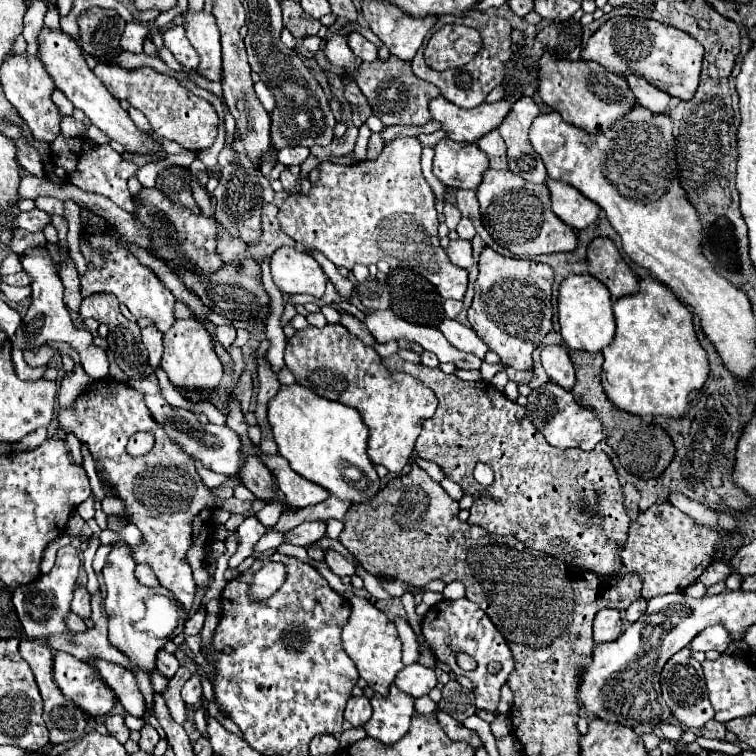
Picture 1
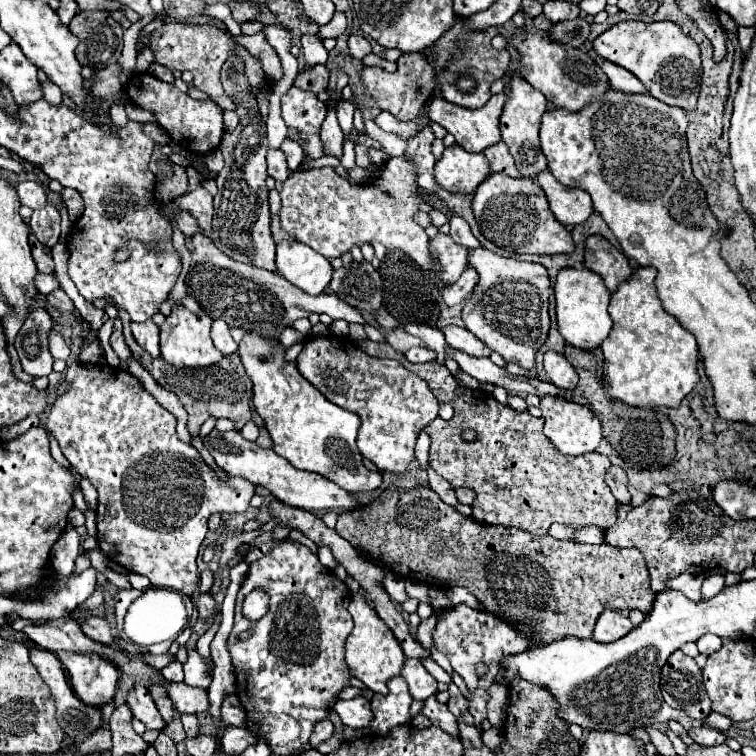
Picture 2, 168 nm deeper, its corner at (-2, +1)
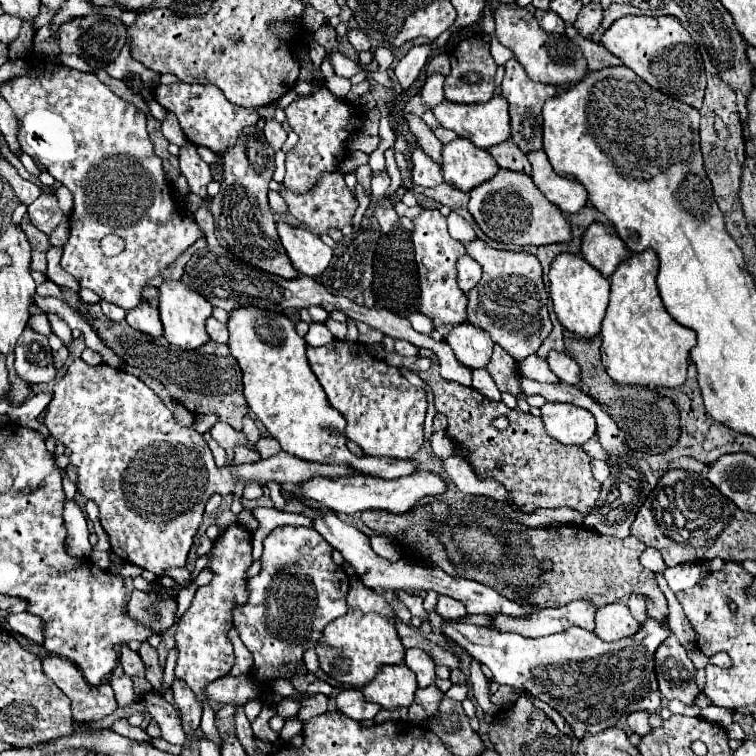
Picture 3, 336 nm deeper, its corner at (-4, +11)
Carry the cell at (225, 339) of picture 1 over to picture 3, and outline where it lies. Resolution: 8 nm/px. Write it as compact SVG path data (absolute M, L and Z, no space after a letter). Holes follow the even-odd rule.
M213 316L207 320L207 332L211 336L211 340L215 342L227 342L229 340L229 330L227 330L227 324L221 324L219 320L215 320Z

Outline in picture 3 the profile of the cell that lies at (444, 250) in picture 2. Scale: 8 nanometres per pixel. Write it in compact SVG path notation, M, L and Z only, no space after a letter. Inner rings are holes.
M427 210L415 220L415 230L411 234L415 246L415 262L419 270L419 310L433 320L435 326L439 324L461 324L465 322L465 308L467 296L457 286L457 260L465 254L465 244L453 240L447 232L445 216L439 210Z

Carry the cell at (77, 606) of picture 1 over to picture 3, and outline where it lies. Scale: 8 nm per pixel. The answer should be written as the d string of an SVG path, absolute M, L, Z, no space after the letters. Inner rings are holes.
M121 644L119 664L127 676L143 676L145 674L145 666L141 662L141 656L135 650L131 650L129 644Z

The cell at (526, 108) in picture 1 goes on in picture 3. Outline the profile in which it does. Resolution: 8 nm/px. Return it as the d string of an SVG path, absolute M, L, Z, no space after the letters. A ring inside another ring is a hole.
M511 58L505 64L505 78L503 78L501 90L503 90L503 96L509 102L511 138L513 138L513 142L521 148L523 154L529 154L529 152L535 152L535 150L543 150L543 118L541 118L541 108L543 108L547 98L555 96L555 86L529 80L529 76L521 68L521 64L515 58Z

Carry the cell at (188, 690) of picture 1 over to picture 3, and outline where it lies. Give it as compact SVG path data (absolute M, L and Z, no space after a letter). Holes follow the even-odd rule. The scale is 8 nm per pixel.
M233 524L225 530L223 536L219 536L213 544L213 560L209 564L209 568L215 572L213 582L209 586L199 586L193 598L191 608L181 616L179 620L179 628L175 634L177 640L177 648L179 648L179 658L177 658L177 668L175 668L175 676L183 678L189 688L197 694L197 698L203 702L203 720L201 720L201 730L207 738L211 738L217 748L221 748L223 738L217 730L215 724L215 712L211 712L209 702L205 700L205 684L229 674L235 658L233 658L233 646L227 638L227 632L231 628L231 610L235 604L245 604L249 594L245 590L245 570L251 566L251 534L239 526Z

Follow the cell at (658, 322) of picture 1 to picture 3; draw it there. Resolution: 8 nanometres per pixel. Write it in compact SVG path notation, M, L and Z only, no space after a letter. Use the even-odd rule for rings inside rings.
M645 250L619 264L611 276L611 300L601 324L601 358L607 374L617 384L677 388L687 380L689 350L695 346L697 334L675 322L665 310L655 284L657 270L657 254L653 250Z

